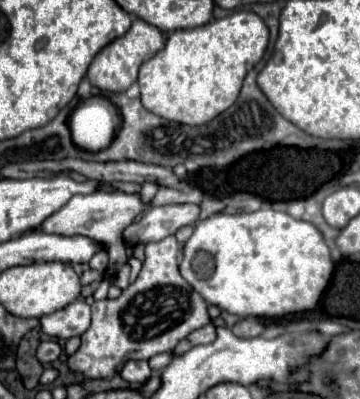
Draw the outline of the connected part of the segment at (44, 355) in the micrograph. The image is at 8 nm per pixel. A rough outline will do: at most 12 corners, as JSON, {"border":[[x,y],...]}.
{"border":[[46,340],[38,346],[42,364],[58,360],[62,348],[56,340]]}

